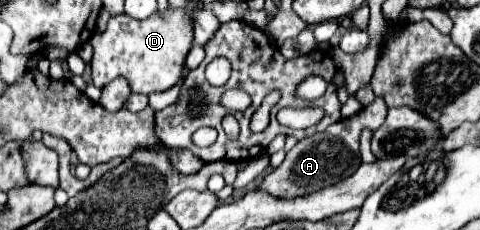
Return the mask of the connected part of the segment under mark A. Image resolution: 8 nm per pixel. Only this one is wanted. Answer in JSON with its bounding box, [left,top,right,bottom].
[257,97,387,199]

